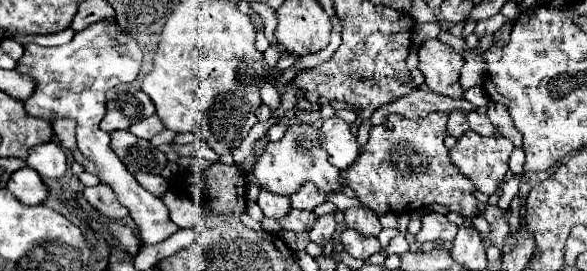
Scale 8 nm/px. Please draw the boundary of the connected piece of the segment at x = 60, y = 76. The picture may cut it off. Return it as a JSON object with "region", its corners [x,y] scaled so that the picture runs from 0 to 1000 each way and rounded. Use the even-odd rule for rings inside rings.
{"region":[[[170,77],[129,122],[126,144],[106,173],[41,166],[41,210],[31,225],[31,262],[48,269],[61,292],[58,351],[48,373],[41,373],[41,402],[58,432],[119,432],[133,454],[129,506],[136,565],[164,609],[170,668],[187,683],[201,742],[211,764],[218,764],[225,808],[239,845],[242,904],[266,904],[286,882],[307,838],[290,815],[286,771],[276,749],[276,734],[252,712],[228,661],[228,646],[204,601],[198,565],[187,550],[187,498],[167,469],[181,417],[181,336],[204,306],[225,306],[239,269],[239,240],[239,166],[218,129],[211,129],[194,77]]]}

